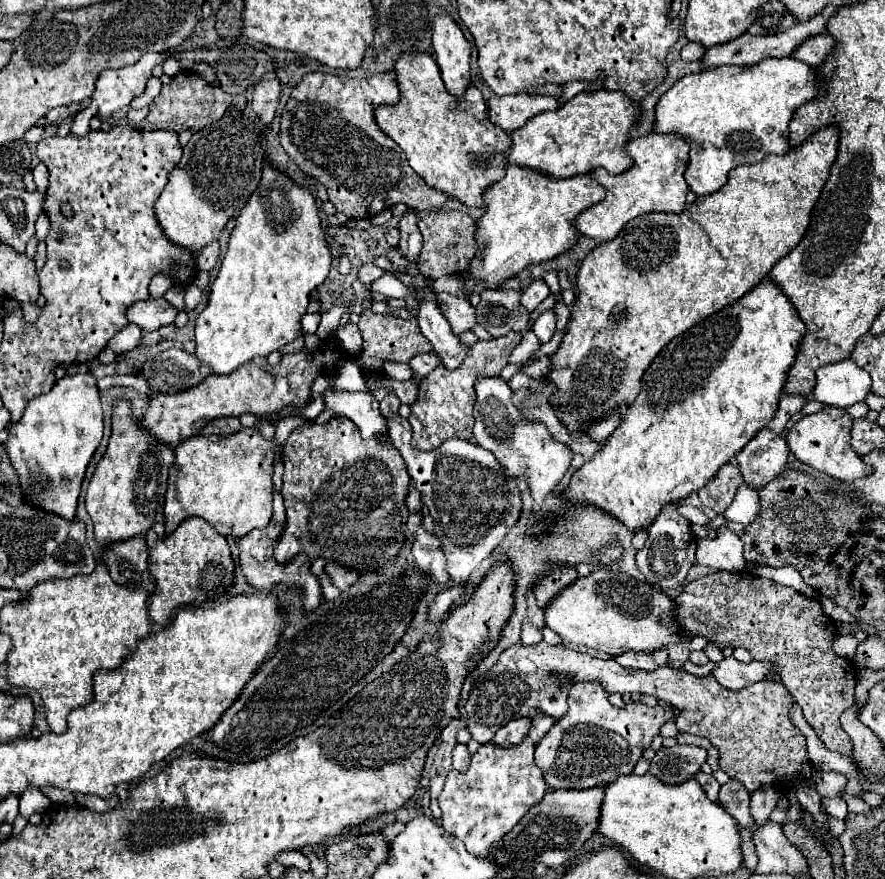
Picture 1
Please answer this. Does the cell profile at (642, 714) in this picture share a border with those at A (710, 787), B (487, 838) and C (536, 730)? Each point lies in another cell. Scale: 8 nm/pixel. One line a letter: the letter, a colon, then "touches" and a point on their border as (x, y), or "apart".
A: apart
B: touches (539, 767)
C: touches (547, 731)

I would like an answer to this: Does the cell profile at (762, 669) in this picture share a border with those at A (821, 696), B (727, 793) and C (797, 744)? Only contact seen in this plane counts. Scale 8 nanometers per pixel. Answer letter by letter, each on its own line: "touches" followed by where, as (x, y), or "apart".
A: touches (769, 662)
B: apart
C: touches (741, 687)

